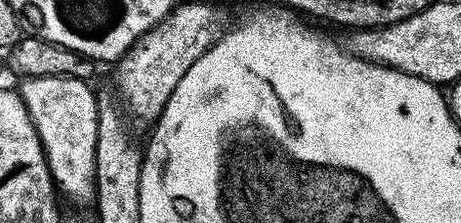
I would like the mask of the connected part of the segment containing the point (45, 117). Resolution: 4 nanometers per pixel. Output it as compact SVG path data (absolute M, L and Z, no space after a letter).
M27 78L20 83L19 93L37 129L41 146L45 149L45 163L53 177L53 185L62 199L70 198L74 207L88 207L97 196L95 180L95 148L97 147L97 108L99 98L93 95L90 83L83 78Z

